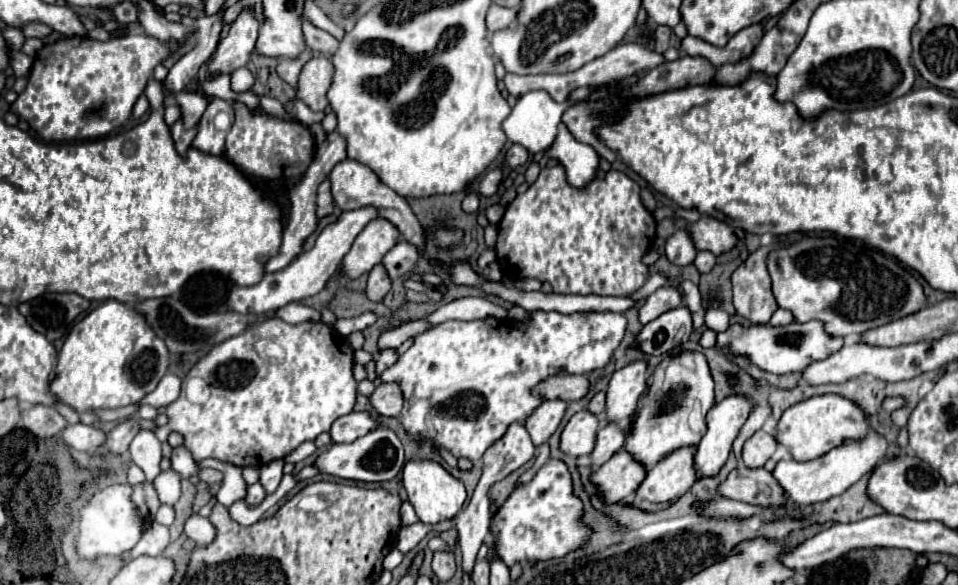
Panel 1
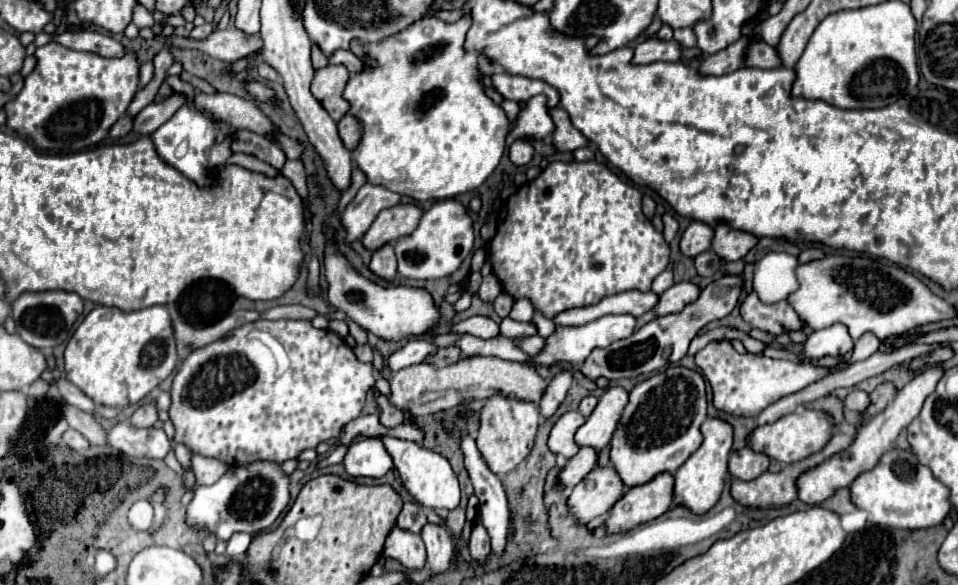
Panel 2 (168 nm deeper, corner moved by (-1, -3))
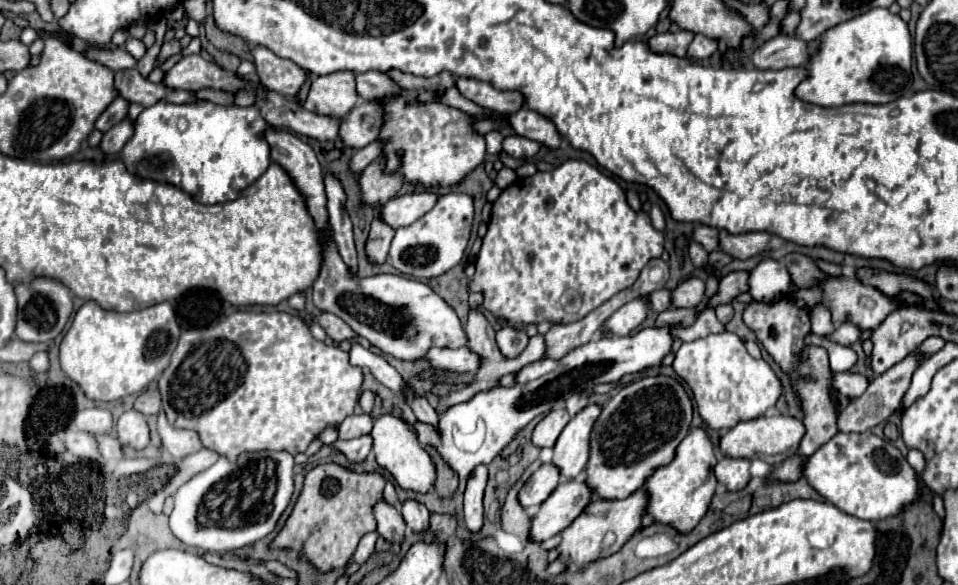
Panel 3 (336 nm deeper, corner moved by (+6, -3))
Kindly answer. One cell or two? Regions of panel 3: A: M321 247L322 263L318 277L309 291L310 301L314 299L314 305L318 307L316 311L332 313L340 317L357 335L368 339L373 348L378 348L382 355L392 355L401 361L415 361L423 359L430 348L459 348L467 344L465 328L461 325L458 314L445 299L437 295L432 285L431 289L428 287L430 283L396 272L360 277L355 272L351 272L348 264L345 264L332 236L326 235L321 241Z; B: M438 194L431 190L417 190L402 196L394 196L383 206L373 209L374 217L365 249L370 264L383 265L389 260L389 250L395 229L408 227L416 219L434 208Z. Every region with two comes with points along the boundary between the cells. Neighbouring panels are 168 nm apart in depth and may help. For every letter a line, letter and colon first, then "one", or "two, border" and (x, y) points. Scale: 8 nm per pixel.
A: one
B: two, border (381, 206), (378, 217), (394, 230)

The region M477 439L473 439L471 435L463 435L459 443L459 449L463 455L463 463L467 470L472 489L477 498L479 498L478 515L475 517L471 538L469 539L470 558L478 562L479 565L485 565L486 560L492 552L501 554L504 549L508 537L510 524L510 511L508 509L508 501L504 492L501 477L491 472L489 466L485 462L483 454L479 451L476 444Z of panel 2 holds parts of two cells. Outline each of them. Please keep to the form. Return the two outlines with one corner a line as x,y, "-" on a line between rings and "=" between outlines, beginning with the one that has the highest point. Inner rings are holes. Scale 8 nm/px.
463,435
459,443
459,449
463,455
463,463
467,470
469,480
471,481
472,489
477,498
479,498
478,514
482,519
483,525
487,528
490,537
492,552
501,554
504,549
508,537
510,524
510,511
508,509
508,501
504,492
501,477
491,472
489,466
485,462
483,454
479,451
476,444
477,439
473,439
471,435
=
480,514
473,521
468,545
471,560
478,562
479,565
485,565
489,554
492,553
492,547
487,528
484,527

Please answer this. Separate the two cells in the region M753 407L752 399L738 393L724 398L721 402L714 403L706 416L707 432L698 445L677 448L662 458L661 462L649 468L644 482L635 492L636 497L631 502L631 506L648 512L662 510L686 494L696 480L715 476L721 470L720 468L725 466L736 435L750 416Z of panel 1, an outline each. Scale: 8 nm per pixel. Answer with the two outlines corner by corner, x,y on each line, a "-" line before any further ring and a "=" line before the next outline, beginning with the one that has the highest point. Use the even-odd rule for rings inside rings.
734,393
721,402
714,403
712,409
706,416
707,432
697,445
696,456
694,456
694,468
696,468
697,477
705,478
715,476
725,466
728,454
732,451
733,442
740,428
750,416
754,404
752,399
742,394
=
693,445
677,448
677,450
673,450
670,454
662,458
661,462
649,468
644,482
640,484
640,487
635,492
636,497
631,502
631,506
641,508
644,511
654,512
670,506
680,496
686,494
692,488
693,484
696,483
696,480
699,480
696,474
696,468
694,468
696,451
697,446

